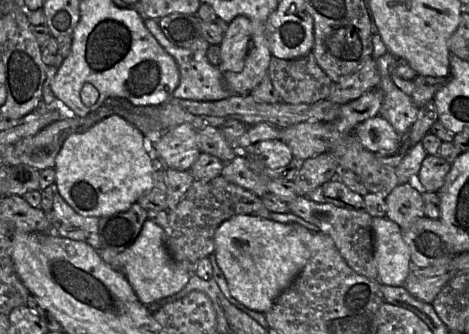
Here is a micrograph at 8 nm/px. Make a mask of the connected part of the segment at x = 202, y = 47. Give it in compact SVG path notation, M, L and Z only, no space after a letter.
M147 18L144 20L146 28L154 36L160 46L176 61L180 81L172 97L194 101L219 101L228 98L232 93L227 89L223 80L223 72L219 66L212 65L207 59L209 43L201 36L188 47L178 47L172 44L163 34L158 20Z

